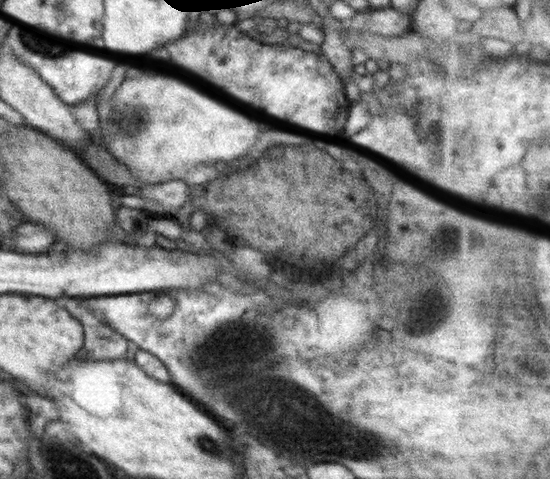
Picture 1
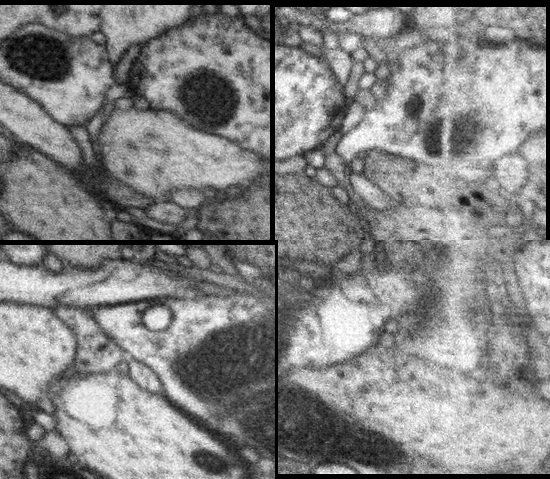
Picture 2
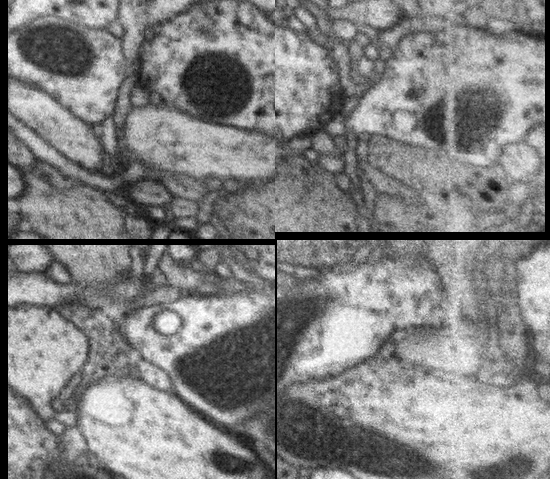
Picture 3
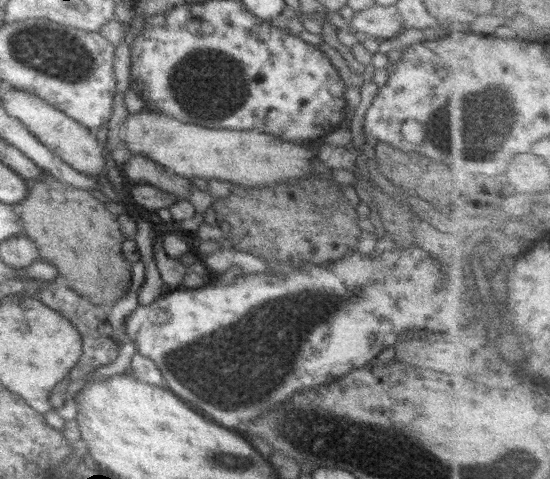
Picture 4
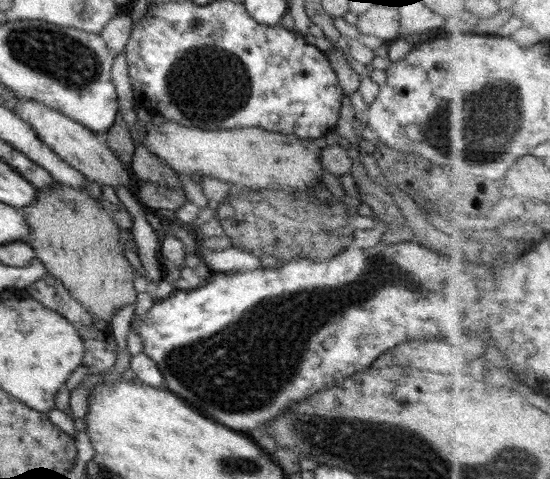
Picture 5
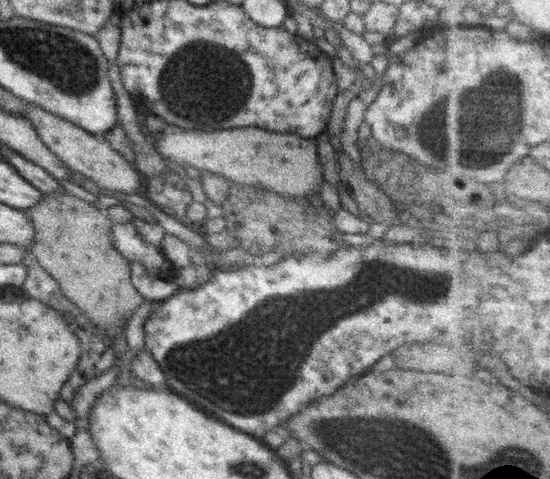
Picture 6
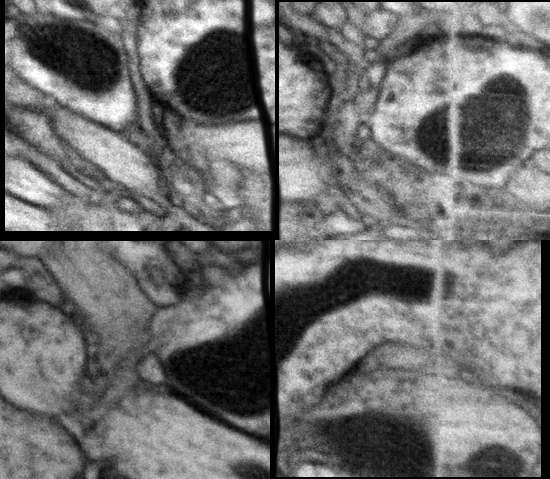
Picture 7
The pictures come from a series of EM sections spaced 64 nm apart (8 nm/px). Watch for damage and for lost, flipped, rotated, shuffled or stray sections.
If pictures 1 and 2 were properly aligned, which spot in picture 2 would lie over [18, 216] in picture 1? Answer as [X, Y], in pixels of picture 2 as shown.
[9, 226]

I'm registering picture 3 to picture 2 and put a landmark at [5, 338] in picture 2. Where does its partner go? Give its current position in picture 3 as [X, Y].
[18, 340]

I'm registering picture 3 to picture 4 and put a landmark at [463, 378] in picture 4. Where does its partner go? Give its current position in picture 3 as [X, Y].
[464, 378]

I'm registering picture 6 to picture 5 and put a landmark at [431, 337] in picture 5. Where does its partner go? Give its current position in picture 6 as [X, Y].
[432, 337]

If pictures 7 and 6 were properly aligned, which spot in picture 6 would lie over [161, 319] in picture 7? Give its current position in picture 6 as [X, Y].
[156, 316]

